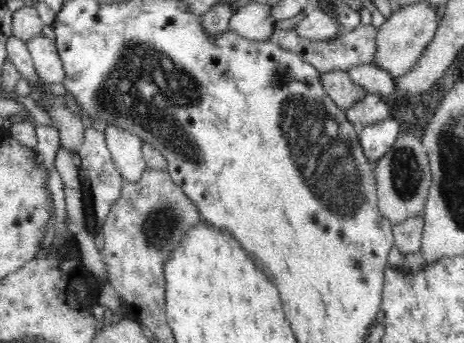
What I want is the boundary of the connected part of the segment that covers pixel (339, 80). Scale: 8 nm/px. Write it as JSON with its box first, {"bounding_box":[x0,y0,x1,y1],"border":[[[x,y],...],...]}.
{"bounding_box":[321,70,360,112],"border":[[[340,70],[321,75],[321,82],[331,102],[344,112],[357,104],[360,97],[346,72]]]}

